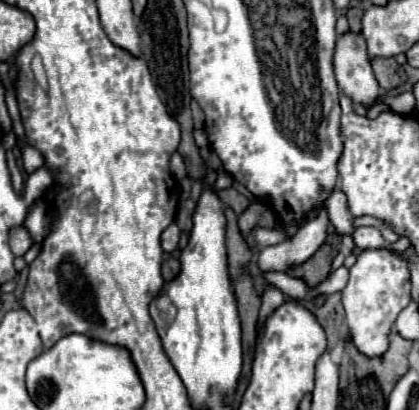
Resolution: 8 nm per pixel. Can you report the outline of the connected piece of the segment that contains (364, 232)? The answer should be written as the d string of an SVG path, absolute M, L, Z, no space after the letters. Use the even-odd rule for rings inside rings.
M360 226L354 230L354 242L360 250L368 250L368 248L382 248L386 242L380 234L378 228L374 226Z

